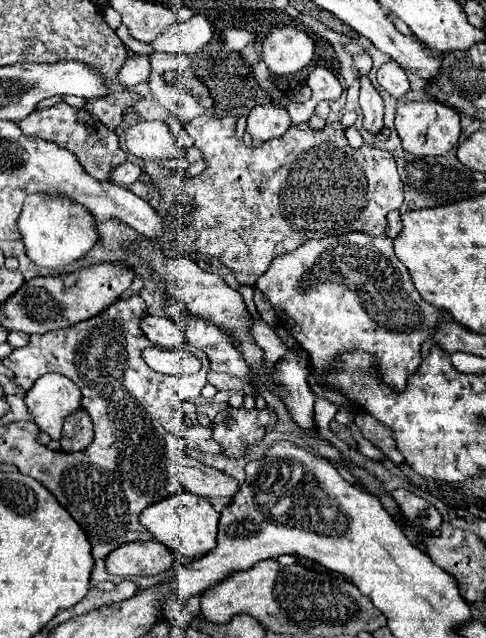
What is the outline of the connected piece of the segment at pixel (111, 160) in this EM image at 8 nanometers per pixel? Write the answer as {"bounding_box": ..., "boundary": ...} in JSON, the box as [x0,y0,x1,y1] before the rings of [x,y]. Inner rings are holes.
{"bounding_box":[19,102,127,180],"boundary":[[[65,102],[55,104],[51,108],[43,108],[43,110],[35,110],[31,112],[27,118],[23,118],[19,122],[19,128],[25,136],[37,136],[49,142],[55,142],[67,150],[71,150],[81,166],[85,168],[85,172],[97,180],[107,180],[107,174],[117,166],[123,164],[127,160],[127,154],[121,150],[119,146],[119,136],[105,128],[97,118],[93,118],[87,110],[77,110]]]}

